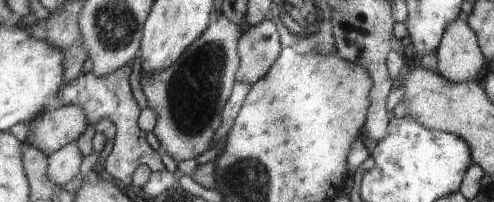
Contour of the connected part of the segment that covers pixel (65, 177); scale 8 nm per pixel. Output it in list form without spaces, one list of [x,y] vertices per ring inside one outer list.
[[[77,142],[69,143],[49,157],[49,174],[54,183],[65,186],[71,180],[75,180],[77,176],[81,176],[81,166],[83,166],[85,158]]]

